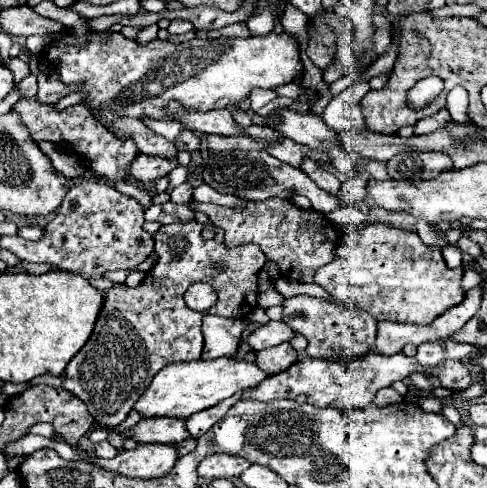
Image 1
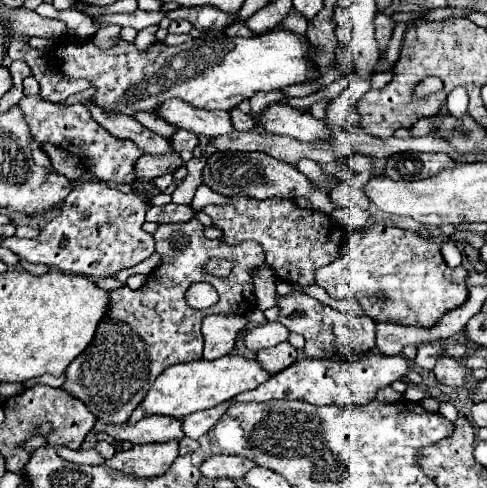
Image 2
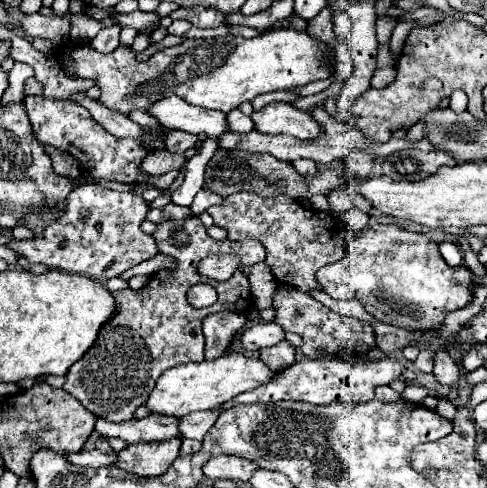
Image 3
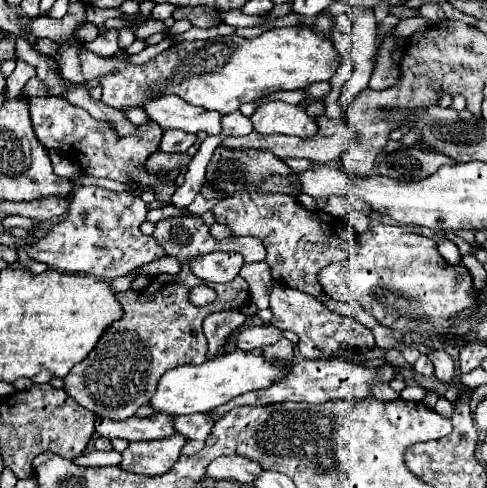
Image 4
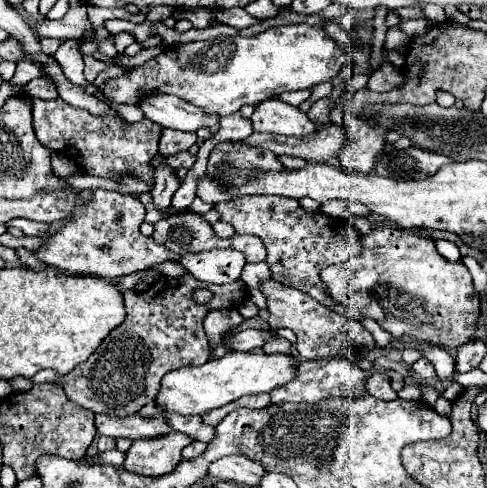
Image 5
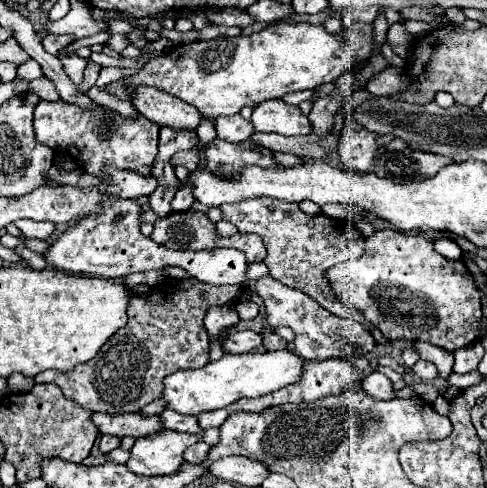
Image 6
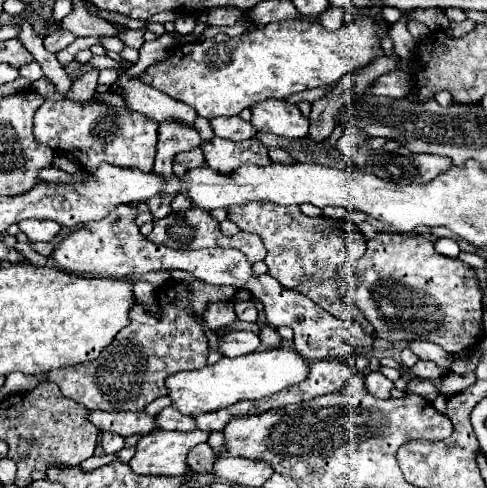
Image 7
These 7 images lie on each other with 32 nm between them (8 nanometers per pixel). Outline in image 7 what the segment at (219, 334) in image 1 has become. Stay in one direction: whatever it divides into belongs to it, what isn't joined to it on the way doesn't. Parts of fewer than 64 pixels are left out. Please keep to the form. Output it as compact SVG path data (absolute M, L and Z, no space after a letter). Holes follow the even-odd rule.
M218 302L206 308L204 312L204 322L212 332L220 332L222 328L228 328L236 322L236 312L234 312L234 302Z

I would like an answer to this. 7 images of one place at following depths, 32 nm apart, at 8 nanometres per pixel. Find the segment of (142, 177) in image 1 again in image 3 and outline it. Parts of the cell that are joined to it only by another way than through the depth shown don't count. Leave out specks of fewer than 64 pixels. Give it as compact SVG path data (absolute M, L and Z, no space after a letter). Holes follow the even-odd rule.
M150 152L140 162L140 172L144 176L162 176L170 170L180 170L186 164L186 158L182 154L168 154L168 152Z

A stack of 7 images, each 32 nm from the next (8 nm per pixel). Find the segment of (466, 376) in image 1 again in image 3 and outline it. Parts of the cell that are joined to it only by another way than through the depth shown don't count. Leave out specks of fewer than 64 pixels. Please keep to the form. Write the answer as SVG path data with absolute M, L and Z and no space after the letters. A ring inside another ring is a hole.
M440 350L436 352L436 360L434 360L434 376L440 384L456 386L464 378L464 372L460 364L446 350Z

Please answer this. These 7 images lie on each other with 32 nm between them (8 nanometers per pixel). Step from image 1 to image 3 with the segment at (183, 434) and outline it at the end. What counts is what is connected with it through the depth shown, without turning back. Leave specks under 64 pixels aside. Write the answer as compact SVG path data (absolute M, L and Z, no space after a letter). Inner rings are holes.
M150 414L142 420L128 420L128 422L120 422L120 424L98 418L96 432L110 436L110 438L120 438L128 444L162 442L162 440L180 436L178 420L172 420L172 416L164 416L164 414Z

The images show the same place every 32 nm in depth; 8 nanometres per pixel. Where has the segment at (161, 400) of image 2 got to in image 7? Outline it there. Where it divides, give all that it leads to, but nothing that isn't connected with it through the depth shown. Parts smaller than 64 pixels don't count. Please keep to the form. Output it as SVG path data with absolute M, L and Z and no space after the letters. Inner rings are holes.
M276 348L276 350L262 350L252 352L236 358L220 358L212 366L204 366L200 370L190 372L176 372L168 376L166 388L168 398L172 400L172 408L176 408L182 414L198 416L202 412L214 412L226 406L236 404L238 400L256 400L264 396L272 396L288 386L300 384L304 376L308 374L308 362L298 356L298 352L288 348Z

